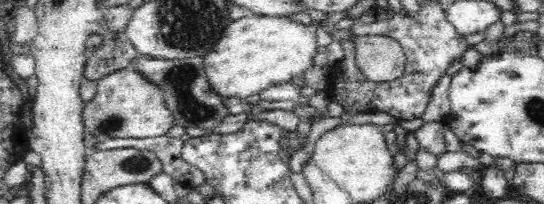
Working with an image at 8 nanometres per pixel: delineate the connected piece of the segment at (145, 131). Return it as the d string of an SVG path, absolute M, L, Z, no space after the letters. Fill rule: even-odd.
M127 68L114 71L96 81L96 92L83 102L82 131L98 139L110 138L154 138L164 136L172 128L172 115L162 102L162 93L140 74Z

